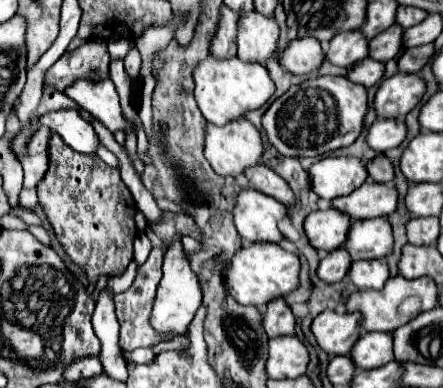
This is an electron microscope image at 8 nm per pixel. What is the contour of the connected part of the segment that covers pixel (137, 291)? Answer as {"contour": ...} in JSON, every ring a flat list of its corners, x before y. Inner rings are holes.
{"contour":[[154,248,146,260,146,264,142,264,138,268,138,274,136,274,136,280,134,284,122,292,122,294,116,294,114,296,114,304,116,304,116,316,118,316,118,322,120,322,120,348,126,350,126,352,132,352,140,346,152,346,156,342,160,342,160,334,156,334,150,326,150,312,152,312,152,302,154,302,154,296,156,296,156,286,162,278,162,250,160,248]]}

